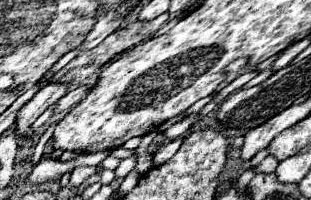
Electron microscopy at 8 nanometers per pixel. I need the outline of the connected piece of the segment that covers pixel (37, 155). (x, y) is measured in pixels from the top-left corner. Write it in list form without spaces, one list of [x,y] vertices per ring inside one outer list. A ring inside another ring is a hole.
[[[61,120],[51,124],[46,132],[40,137],[37,145],[34,147],[34,153],[31,157],[31,163],[33,167],[41,160],[45,145],[47,144],[47,141],[52,137],[53,131],[60,121]]]

